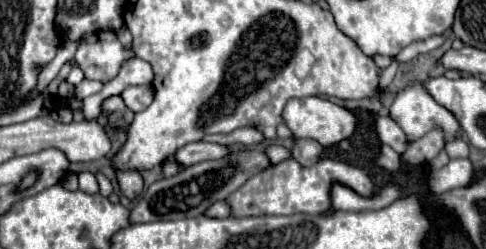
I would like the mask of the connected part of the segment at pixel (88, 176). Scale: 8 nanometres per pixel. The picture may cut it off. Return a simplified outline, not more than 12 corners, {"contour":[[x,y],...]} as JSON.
{"contour":[[78,173],[82,191],[98,193],[92,173]]}

